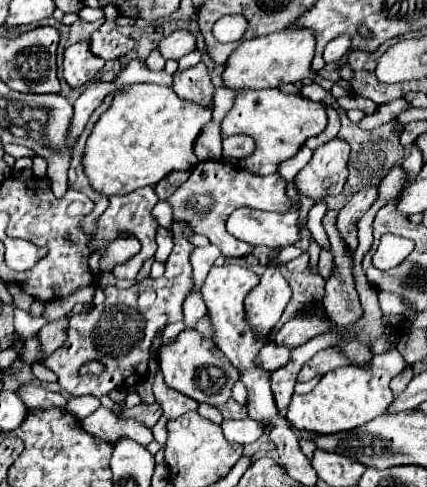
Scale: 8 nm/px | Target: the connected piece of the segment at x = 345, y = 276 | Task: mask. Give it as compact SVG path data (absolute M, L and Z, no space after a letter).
M329 211L325 215L325 229L331 237L331 253L335 261L335 275L327 279L323 307L331 321L339 327L351 327L363 317L363 307L359 303L359 295L355 291L355 281L351 275L351 257L343 257L343 241L335 233L335 217L337 211Z

